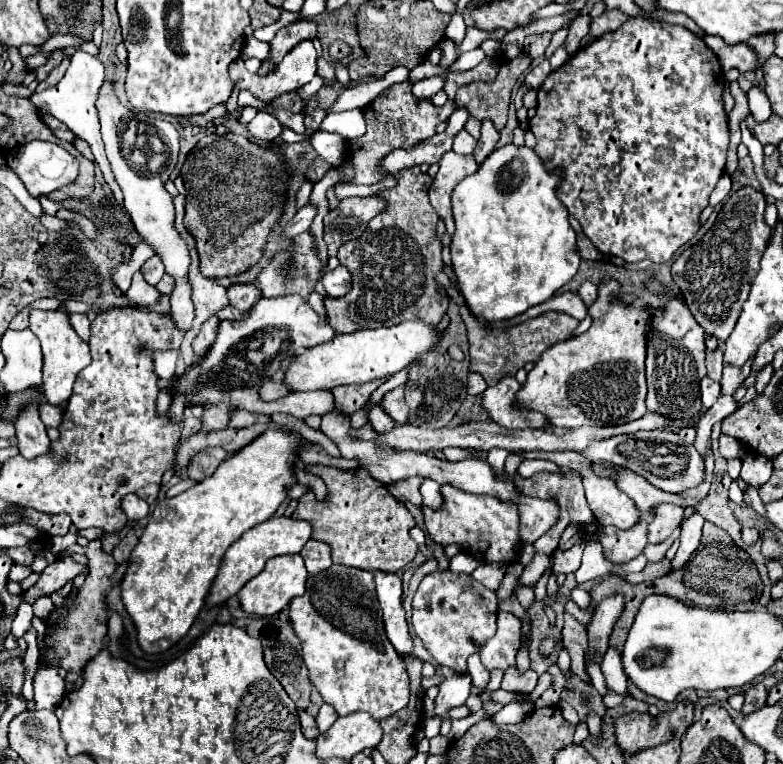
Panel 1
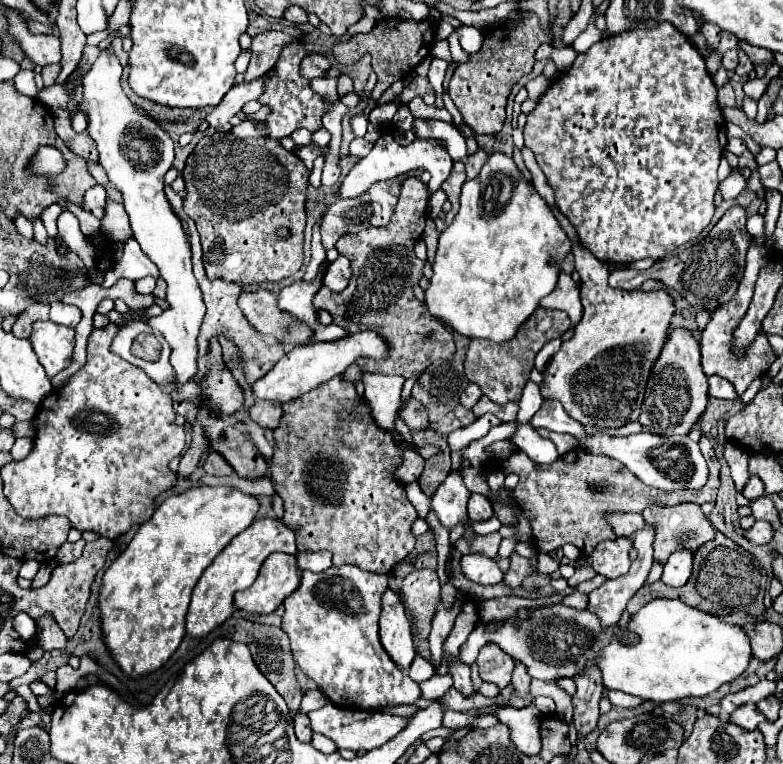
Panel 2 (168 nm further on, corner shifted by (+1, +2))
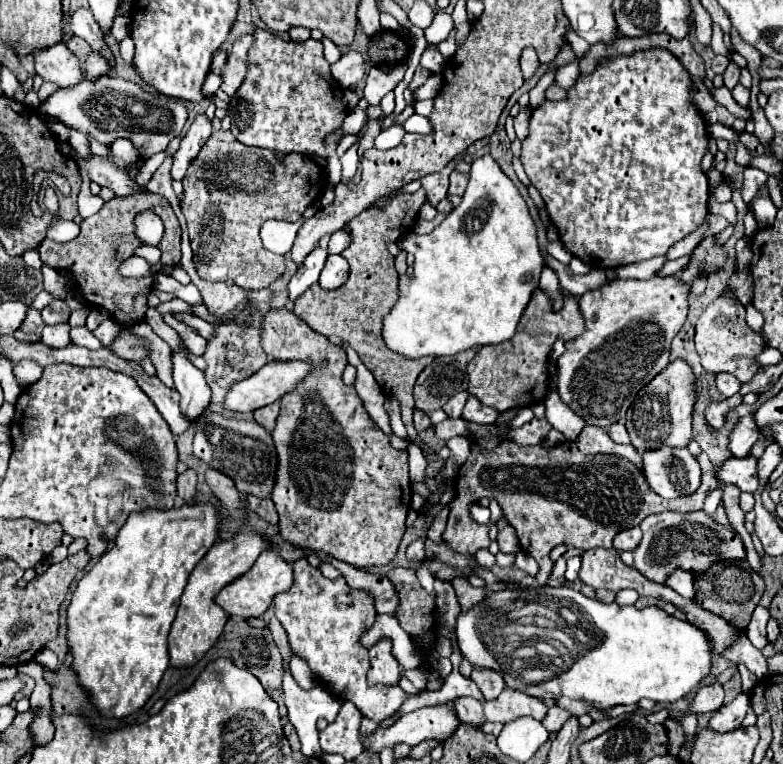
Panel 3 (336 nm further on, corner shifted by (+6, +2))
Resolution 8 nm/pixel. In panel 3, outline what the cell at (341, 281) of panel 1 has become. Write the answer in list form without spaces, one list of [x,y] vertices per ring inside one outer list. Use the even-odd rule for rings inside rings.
[[[330,254],[326,264],[324,264],[324,270],[320,272],[320,280],[318,284],[324,288],[324,290],[336,290],[342,286],[342,280],[348,278],[348,264],[342,256],[336,256],[336,254]]]

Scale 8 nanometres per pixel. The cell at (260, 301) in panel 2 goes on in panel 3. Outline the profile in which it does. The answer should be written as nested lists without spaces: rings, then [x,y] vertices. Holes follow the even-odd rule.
[[[286,308],[268,312],[260,336],[262,348],[270,360],[306,360],[308,364],[322,364],[322,360],[326,360],[326,368],[314,368],[294,392],[282,396],[282,410],[272,432],[278,452],[278,474],[272,500],[280,516],[280,536],[290,544],[322,550],[356,568],[390,564],[406,530],[404,522],[410,510],[412,490],[408,480],[408,452],[390,446],[388,436],[368,416],[356,388],[342,382],[342,370],[348,362],[346,352],[340,346],[314,332]]]

